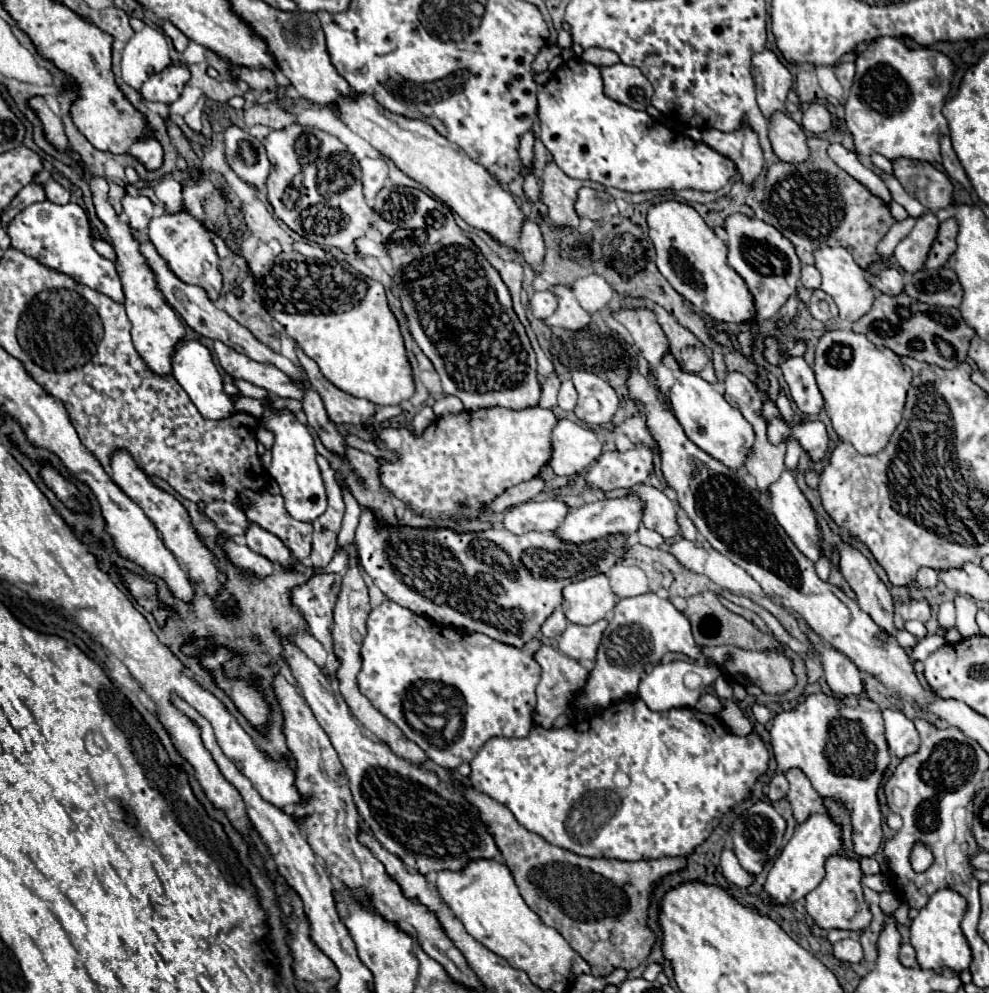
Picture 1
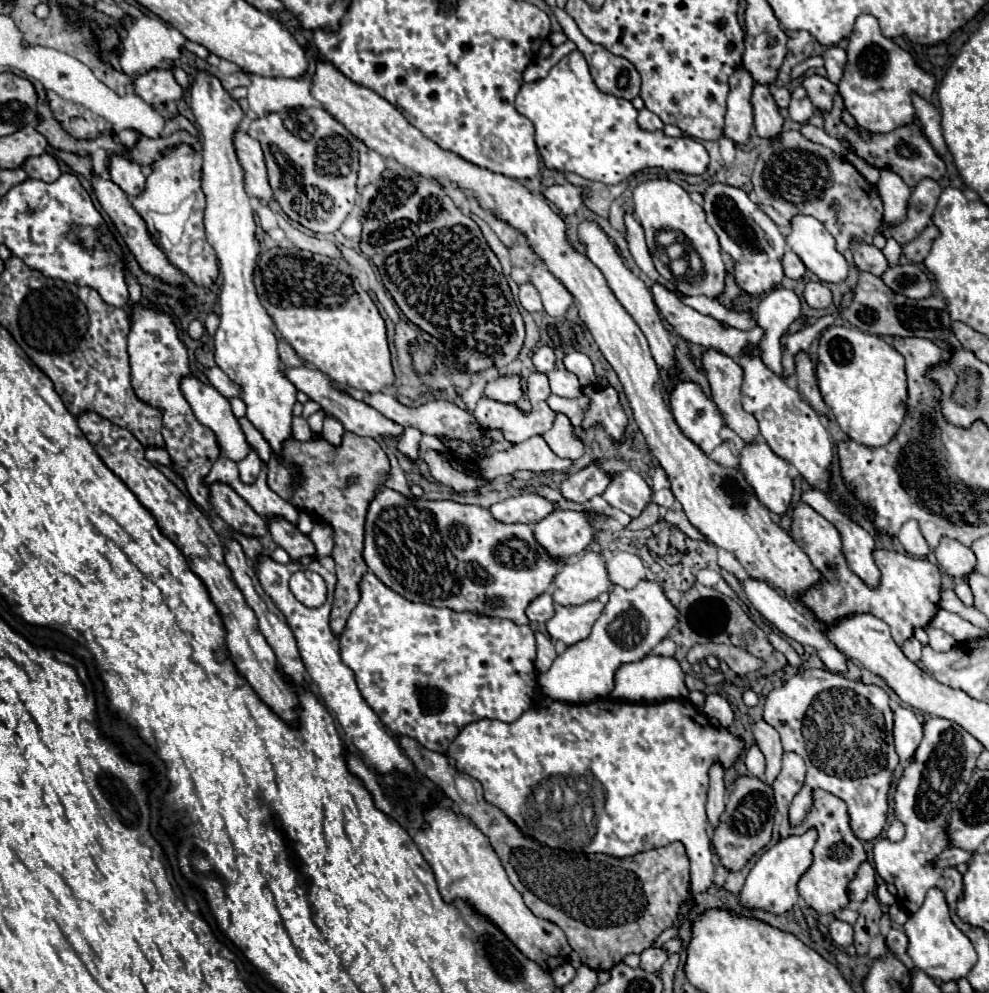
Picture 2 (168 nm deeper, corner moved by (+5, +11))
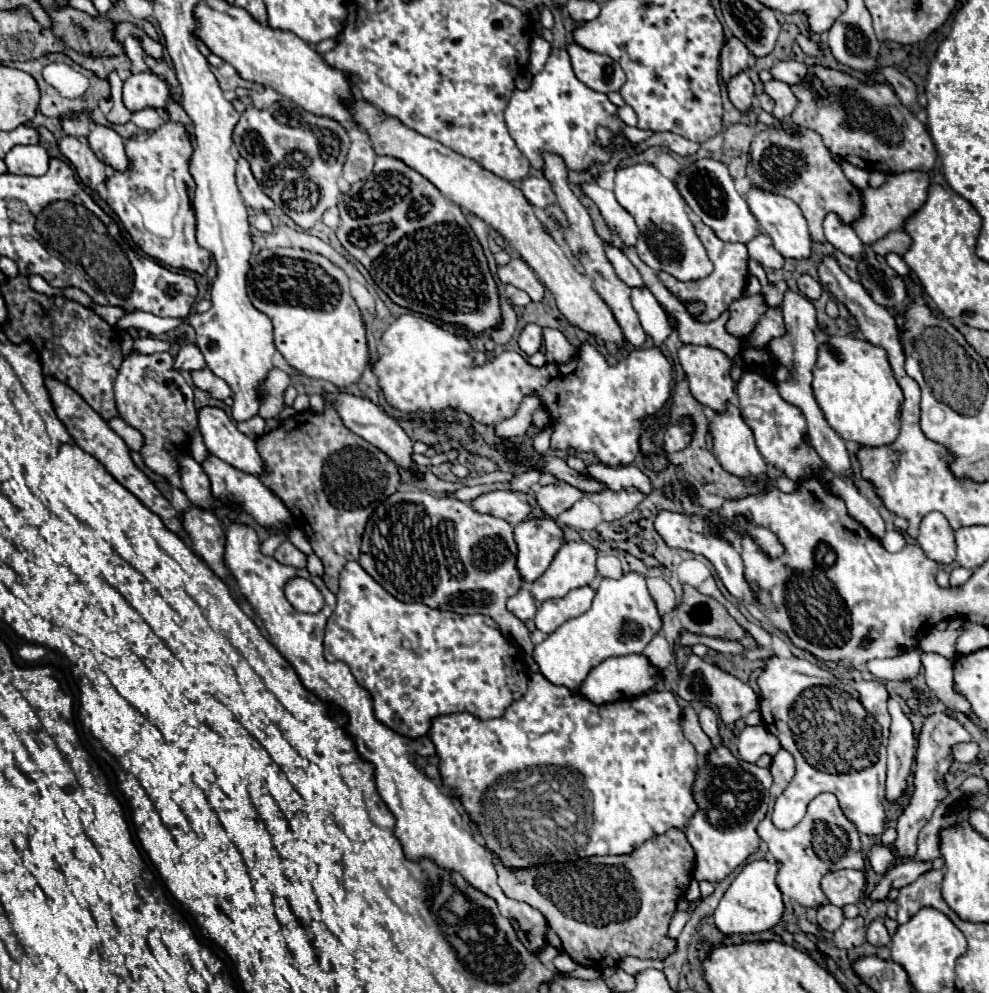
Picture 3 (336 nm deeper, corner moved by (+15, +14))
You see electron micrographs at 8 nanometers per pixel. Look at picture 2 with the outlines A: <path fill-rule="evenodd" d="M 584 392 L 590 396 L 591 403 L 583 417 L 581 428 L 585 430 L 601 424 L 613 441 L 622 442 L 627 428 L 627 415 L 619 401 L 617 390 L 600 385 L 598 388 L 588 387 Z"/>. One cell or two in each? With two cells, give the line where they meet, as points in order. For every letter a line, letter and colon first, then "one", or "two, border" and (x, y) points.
A: one

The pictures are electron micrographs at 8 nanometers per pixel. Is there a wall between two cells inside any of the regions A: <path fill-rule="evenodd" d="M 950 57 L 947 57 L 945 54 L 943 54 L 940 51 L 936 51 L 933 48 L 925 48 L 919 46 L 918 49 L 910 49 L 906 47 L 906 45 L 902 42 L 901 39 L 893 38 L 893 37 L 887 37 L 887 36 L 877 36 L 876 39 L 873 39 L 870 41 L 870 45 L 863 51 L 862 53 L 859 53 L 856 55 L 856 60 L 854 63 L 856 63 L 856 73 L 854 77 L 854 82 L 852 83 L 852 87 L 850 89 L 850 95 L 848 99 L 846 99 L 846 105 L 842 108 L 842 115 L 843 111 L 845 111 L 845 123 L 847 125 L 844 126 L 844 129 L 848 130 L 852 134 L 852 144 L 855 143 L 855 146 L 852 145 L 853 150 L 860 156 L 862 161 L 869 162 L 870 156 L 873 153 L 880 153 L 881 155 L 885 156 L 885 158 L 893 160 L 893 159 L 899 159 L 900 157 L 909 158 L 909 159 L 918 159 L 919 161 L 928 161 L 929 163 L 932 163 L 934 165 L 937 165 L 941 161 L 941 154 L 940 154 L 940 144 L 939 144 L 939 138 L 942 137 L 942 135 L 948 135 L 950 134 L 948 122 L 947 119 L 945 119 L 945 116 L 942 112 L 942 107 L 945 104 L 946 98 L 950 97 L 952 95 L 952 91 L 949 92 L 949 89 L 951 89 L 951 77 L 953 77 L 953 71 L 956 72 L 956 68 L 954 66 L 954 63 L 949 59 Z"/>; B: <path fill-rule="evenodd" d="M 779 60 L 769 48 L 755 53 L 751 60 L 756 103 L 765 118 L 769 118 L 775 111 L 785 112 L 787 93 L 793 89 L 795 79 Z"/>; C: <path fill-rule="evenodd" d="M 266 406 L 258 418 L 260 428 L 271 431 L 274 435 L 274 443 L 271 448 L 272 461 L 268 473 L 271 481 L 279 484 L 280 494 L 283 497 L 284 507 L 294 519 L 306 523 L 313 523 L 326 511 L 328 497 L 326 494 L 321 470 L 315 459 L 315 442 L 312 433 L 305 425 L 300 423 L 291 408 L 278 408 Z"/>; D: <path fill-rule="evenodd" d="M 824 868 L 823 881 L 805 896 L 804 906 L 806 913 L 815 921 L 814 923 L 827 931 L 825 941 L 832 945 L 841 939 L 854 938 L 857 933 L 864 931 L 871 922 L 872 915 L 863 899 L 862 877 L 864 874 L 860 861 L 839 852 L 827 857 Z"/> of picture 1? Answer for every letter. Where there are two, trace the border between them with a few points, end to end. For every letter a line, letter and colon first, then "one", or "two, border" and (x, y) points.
A: one
B: one
C: one
D: two, border (828, 932), (831, 928), (843, 928), (850, 929), (855, 934)

